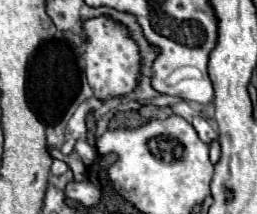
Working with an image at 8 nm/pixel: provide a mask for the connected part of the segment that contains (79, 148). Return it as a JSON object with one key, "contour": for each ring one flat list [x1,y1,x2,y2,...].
{"contour":[[80,139,80,141,76,141,76,145,74,145,74,151,80,155,80,159,88,165,88,163,92,163,94,159,96,159,96,153,94,153,94,149,84,141,84,139]]}

